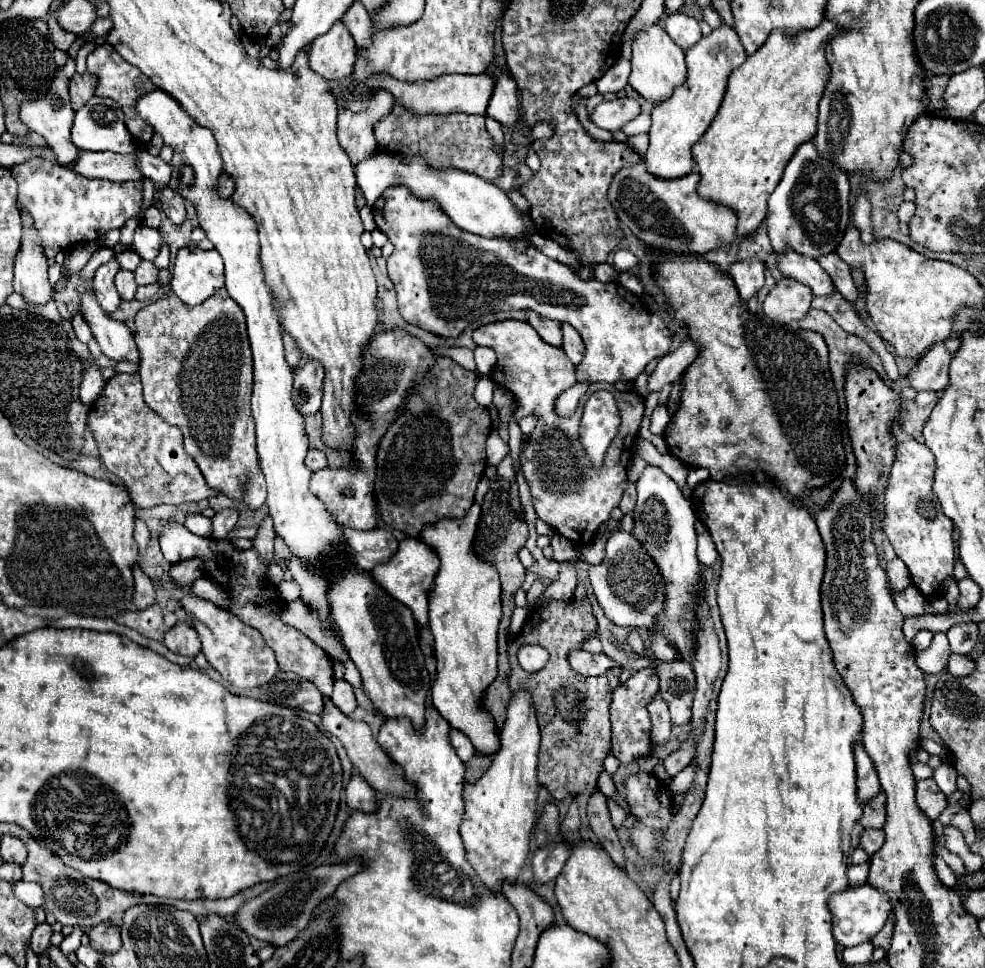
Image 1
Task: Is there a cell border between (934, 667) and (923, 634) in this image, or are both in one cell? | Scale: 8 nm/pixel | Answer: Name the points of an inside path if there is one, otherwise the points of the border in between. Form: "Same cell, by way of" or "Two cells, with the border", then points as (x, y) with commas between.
Two cells, with the border (916, 652), (928, 650), (928, 647), (930, 647), (930, 645), (932, 644), (935, 634)

